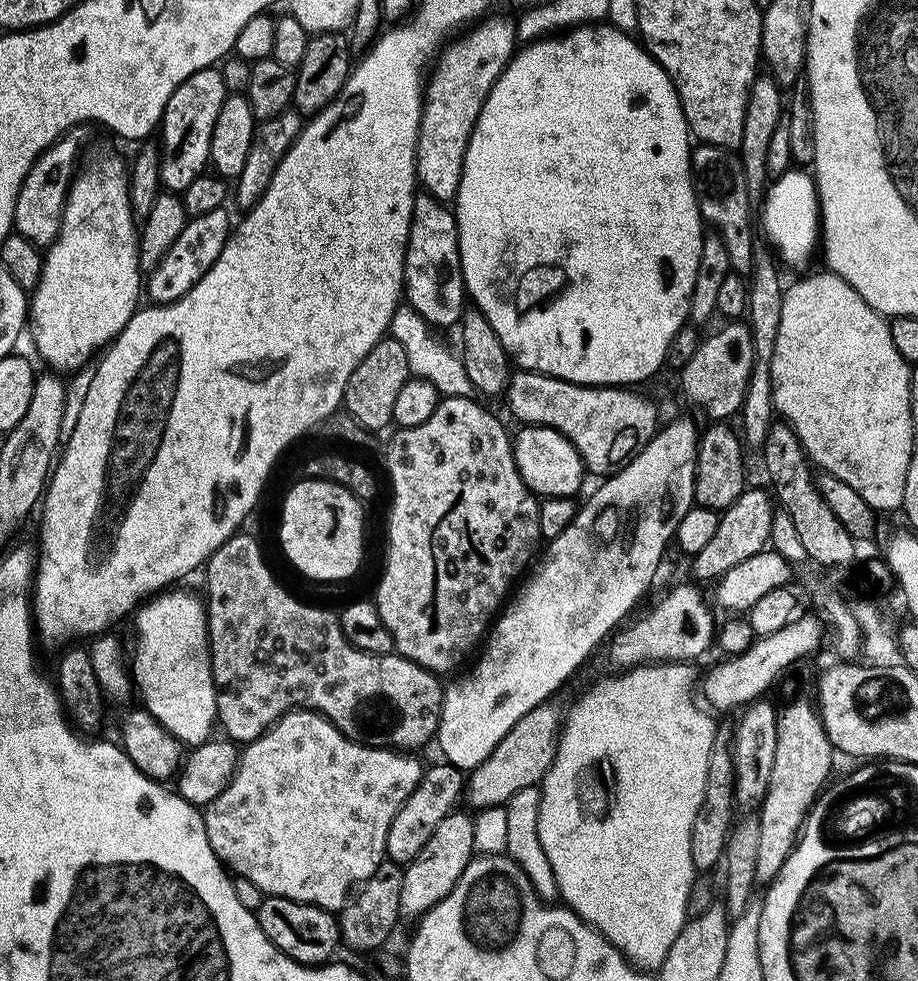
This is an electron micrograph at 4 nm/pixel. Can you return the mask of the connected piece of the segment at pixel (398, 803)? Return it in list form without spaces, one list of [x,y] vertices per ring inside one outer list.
[[[303,710],[287,712],[259,738],[243,745],[232,781],[216,798],[207,801],[208,809],[206,807],[203,809],[206,838],[210,838],[210,846],[225,869],[229,873],[254,882],[254,886],[258,886],[258,890],[264,896],[281,896],[290,898],[294,902],[339,910],[348,903],[353,889],[363,884],[364,881],[371,880],[374,870],[378,870],[378,866],[386,859],[386,834],[390,834],[390,822],[394,822],[394,814],[398,814],[406,798],[414,794],[418,782],[424,777],[425,765],[419,764],[412,756],[415,755],[405,754],[403,751],[391,748],[371,748],[369,744],[359,744],[356,740],[346,738],[320,712]]]

